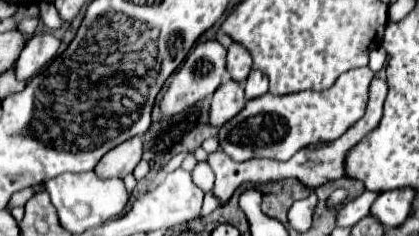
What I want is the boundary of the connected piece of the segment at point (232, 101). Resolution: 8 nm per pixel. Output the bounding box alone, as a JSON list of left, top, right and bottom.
[209,78,245,126]

